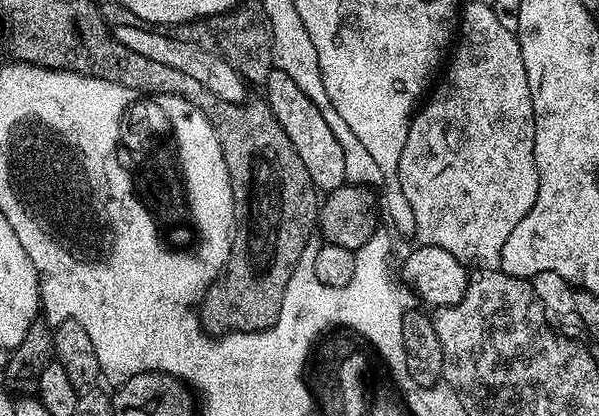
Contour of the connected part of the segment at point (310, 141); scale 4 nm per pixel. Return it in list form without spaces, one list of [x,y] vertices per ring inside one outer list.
[[[276,68],[267,76],[263,90],[265,90],[264,101],[269,103],[271,112],[275,120],[279,120],[283,132],[287,132],[287,140],[295,144],[295,152],[299,152],[299,160],[303,160],[303,168],[307,168],[307,176],[311,176],[311,184],[321,192],[346,185],[344,178],[346,166],[343,161],[342,146],[335,140],[334,133],[327,128],[322,113],[316,110],[306,93],[295,84],[294,80],[291,80],[290,76],[287,76],[286,72],[279,72]]]

